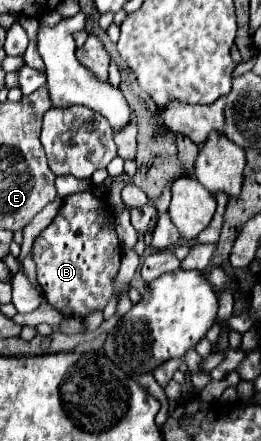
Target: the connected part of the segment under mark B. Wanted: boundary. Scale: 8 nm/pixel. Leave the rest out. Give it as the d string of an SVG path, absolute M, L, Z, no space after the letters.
M93 190L65 196L57 216L33 242L31 256L37 266L37 280L47 302L63 316L87 318L103 310L111 298L117 296L117 300L121 300L125 292L125 286L115 290L115 278L121 266L121 246L115 228L111 228L101 214L103 206L105 200L97 198Z

